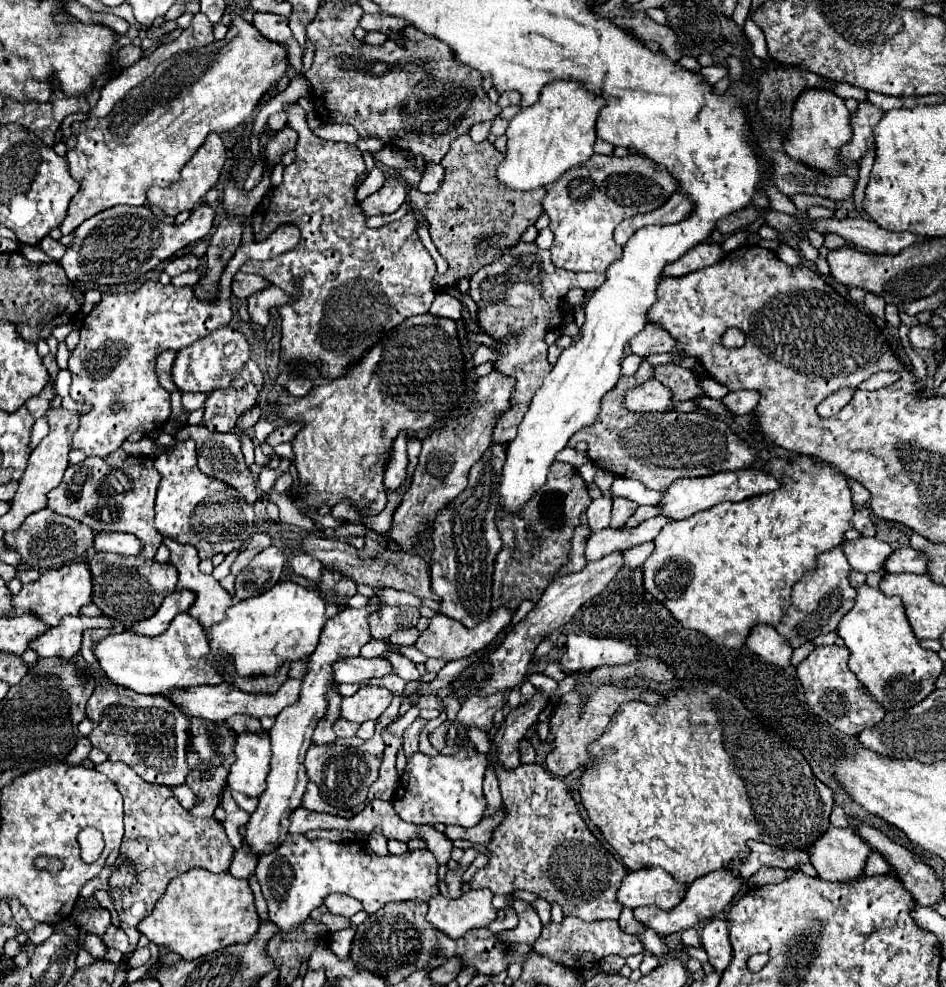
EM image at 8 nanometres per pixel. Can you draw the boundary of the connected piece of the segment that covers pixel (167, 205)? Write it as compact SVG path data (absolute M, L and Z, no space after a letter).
M213 132L213 134L207 136L205 144L195 152L195 156L183 166L179 182L171 184L169 188L157 188L157 186L149 188L149 192L147 192L147 202L149 202L151 206L161 208L167 216L177 216L177 214L181 214L181 212L185 212L185 210L193 210L193 208L201 202L201 198L217 184L223 164L225 164L225 146L223 146L219 134Z

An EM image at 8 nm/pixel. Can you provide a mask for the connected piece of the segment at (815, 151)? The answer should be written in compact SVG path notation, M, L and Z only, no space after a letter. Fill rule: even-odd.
M809 88L809 92L801 92L793 108L793 126L785 142L785 152L791 158L803 160L813 168L835 172L839 168L839 148L851 138L849 116L851 112L847 110L845 100L835 96L833 92L813 92L813 88Z

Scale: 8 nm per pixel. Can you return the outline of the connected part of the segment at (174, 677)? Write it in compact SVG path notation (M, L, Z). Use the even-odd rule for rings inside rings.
M179 614L173 618L169 628L155 636L137 636L131 630L121 634L109 634L95 646L95 656L105 670L105 674L119 686L131 688L139 694L161 694L173 692L173 688L195 688L201 684L217 686L223 676L217 670L217 662L207 660L209 640L201 622L189 614Z

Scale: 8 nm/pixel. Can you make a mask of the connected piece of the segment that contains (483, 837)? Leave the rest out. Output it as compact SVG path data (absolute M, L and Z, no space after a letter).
M499 810L493 818L485 818L485 820L481 820L481 822L479 822L477 826L473 826L473 828L447 826L447 828L445 828L445 836L451 838L451 840L469 840L469 842L473 842L473 844L483 846L485 842L489 842L493 828L503 820L503 816L505 816L505 810Z

